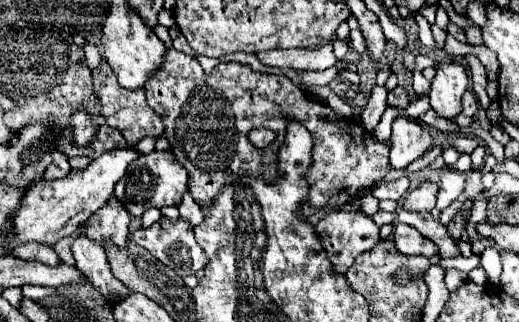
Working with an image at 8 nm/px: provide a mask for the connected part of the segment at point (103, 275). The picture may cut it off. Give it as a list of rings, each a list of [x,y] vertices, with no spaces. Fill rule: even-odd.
[[[78,236],[72,242],[72,254],[76,266],[88,274],[90,282],[100,294],[108,294],[108,298],[112,298],[112,294],[124,294],[124,298],[128,296],[128,288],[110,272],[104,248],[98,242],[92,242],[86,236]]]

